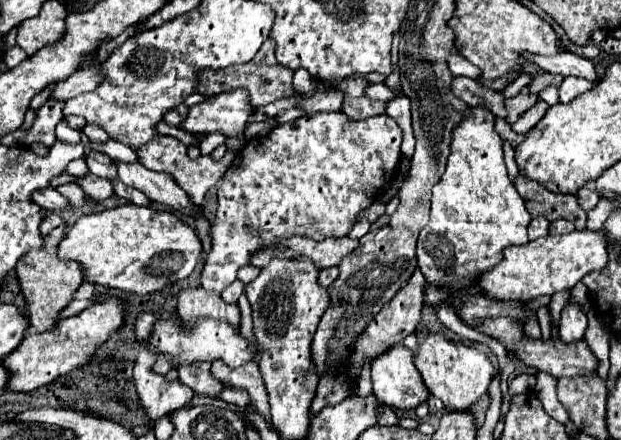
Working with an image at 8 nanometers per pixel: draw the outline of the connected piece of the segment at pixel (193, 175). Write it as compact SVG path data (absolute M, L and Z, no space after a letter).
M157 137L157 139L151 139L143 147L139 147L135 153L139 157L139 163L145 165L147 169L161 171L161 173L171 173L173 179L175 179L175 183L199 205L204 204L205 193L223 177L223 173L227 171L227 167L231 167L233 157L235 157L235 153L229 149L227 155L221 161L217 161L217 163L211 157L207 157L207 155L201 155L197 159L189 159L189 155L185 151L185 145L179 139L175 139L175 137Z

